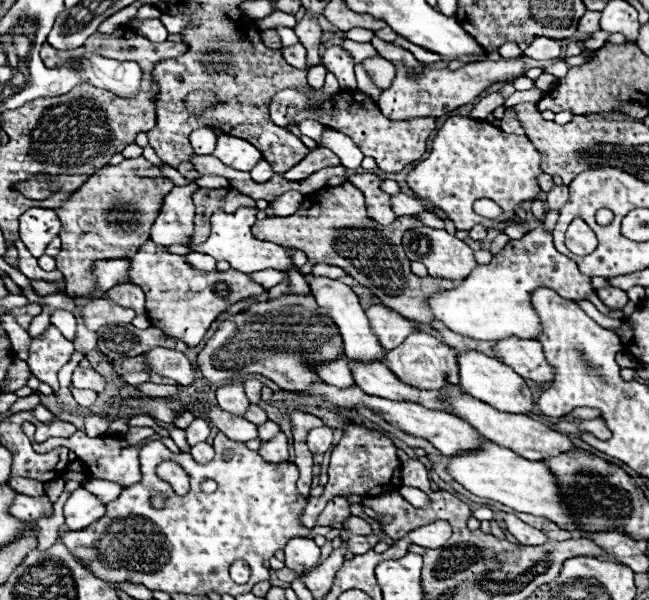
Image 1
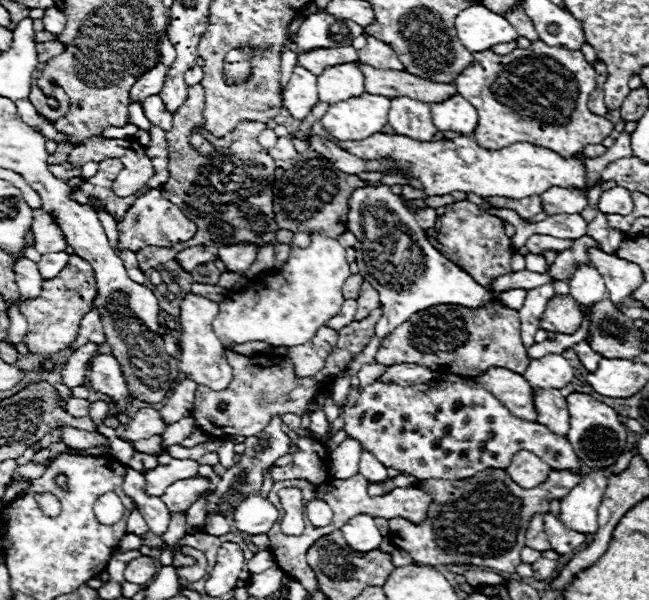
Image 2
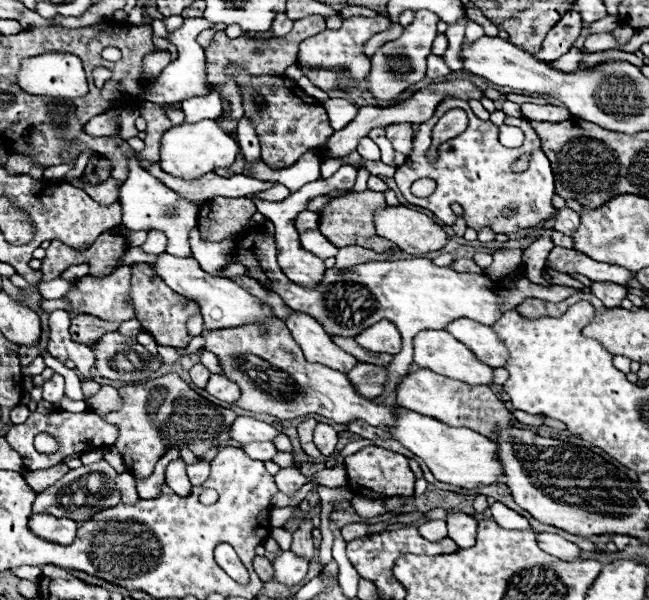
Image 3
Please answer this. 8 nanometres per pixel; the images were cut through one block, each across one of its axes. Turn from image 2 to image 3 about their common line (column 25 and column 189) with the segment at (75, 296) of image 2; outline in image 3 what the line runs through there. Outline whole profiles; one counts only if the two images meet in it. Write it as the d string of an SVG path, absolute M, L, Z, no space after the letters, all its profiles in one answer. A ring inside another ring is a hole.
M132 264L132 278L130 278L130 300L136 312L136 320L140 322L142 330L146 334L152 334L158 346L174 346L174 348L186 348L190 342L190 336L186 332L186 320L196 312L196 304L180 294L176 294L172 288L164 284L160 276L152 270L150 264Z

